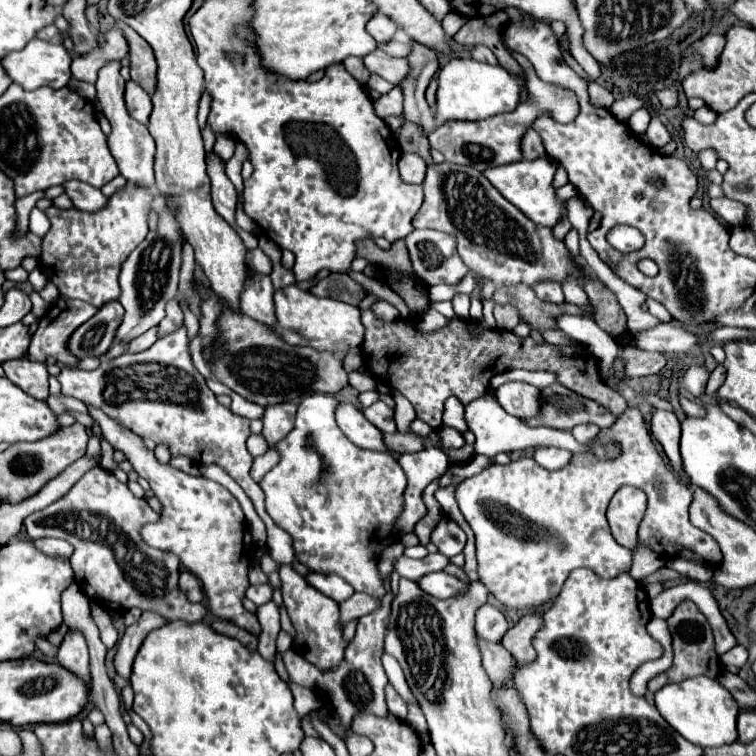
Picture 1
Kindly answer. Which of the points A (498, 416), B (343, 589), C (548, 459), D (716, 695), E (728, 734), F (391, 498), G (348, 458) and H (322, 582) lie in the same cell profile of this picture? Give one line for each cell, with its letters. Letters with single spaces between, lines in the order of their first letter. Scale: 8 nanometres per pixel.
A
B H
C
D E
F G

